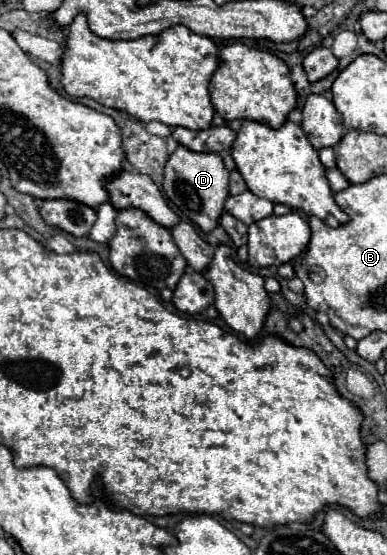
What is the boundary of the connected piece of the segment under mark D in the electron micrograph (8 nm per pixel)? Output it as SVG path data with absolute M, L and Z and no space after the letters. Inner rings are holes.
M178 146L164 168L164 192L184 216L208 234L218 226L218 220L224 214L224 202L228 198L228 170L224 168L220 154L198 154Z

